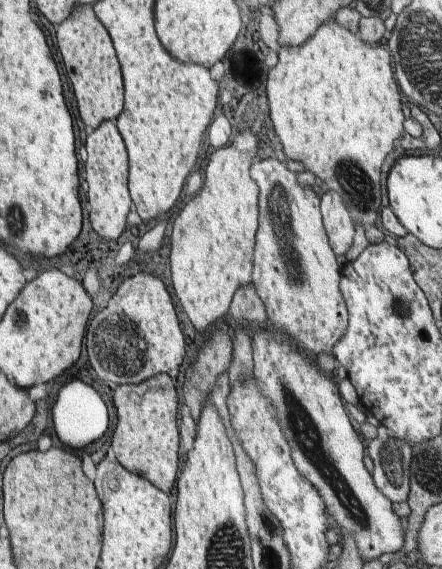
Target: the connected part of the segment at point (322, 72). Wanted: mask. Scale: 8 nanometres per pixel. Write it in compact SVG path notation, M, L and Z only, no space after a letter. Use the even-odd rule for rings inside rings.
M331 18L323 23L307 42L301 46L281 46L278 52L278 62L270 68L267 79L267 99L270 108L270 118L273 122L275 135L278 137L283 145L284 155L288 160L301 162L305 166L305 171L310 170L315 174L319 183L325 184L329 190L337 191L341 194L354 224L361 224L361 226L371 227L378 225L378 217L380 216L381 208L381 172L383 172L383 164L387 160L387 156L393 152L395 142L401 138L403 134L403 110L401 103L404 100L403 94L399 88L398 82L394 74L394 67L392 66L392 58L390 50L384 43L376 45L366 45L359 35L353 34L351 30L347 30L345 26L339 26L337 20Z

